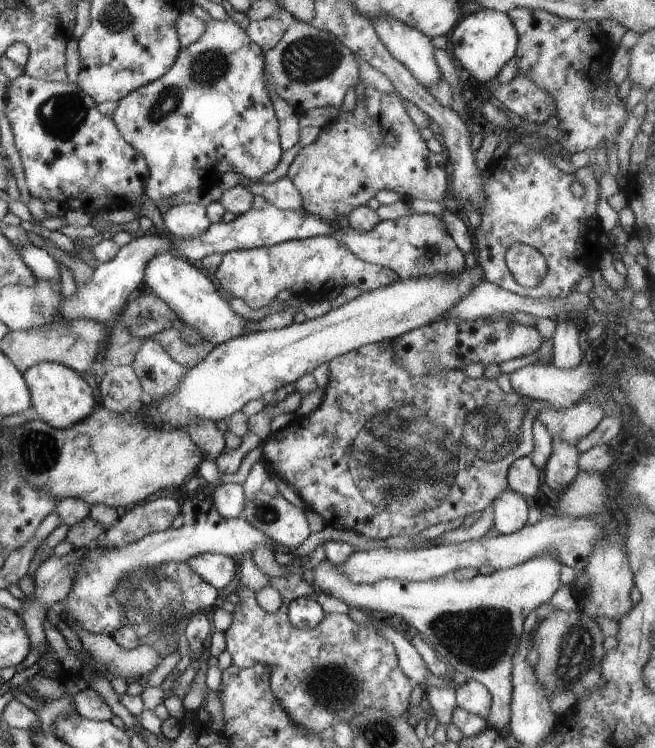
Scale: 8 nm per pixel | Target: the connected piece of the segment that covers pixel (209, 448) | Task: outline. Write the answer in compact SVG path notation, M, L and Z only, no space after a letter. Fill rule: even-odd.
M194 420L186 426L192 442L200 446L206 460L214 460L226 451L223 433L214 420Z

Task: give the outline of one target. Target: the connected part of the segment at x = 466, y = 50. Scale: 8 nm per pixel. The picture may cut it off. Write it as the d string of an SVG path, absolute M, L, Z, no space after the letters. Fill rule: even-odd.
M483 9L460 20L449 34L448 40L449 51L467 76L472 76L480 84L488 84L498 76L502 67L516 56L520 38L508 14Z

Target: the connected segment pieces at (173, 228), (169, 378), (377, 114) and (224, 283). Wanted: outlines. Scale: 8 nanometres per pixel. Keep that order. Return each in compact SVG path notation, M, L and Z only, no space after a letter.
M183 203L170 207L162 213L165 230L176 238L192 238L206 232L213 223L206 216L206 207Z
M145 338L145 344L129 365L136 372L145 398L149 400L168 396L189 369L174 361L164 346L153 338Z
M372 86L358 96L352 112L339 110L340 114L321 127L320 136L307 147L301 148L288 168L288 177L303 198L303 208L334 224L338 218L348 216L354 208L364 206L380 190L391 190L401 198L440 202L451 191L450 164L445 153L433 153L426 147L419 128L402 104L402 97L393 93L381 93Z
M315 236L289 240L270 247L228 251L223 254L218 270L211 276L215 281L220 282L221 288L224 288L228 296L232 294L234 297L242 298L252 310L268 306L270 302L274 302L283 295L298 296L307 301L323 301L335 288L356 286L360 292L365 293L388 286L399 279L398 274L389 268L356 258L356 254L346 244L330 236Z

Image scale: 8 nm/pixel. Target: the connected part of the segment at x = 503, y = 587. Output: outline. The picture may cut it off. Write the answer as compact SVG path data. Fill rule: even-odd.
M540 554L534 556L534 558L530 558L526 560L526 562L522 562L516 566L507 568L507 569L498 569L494 571L493 574L490 575L476 575L474 578L468 579L466 581L459 581L453 575L447 575L446 577L440 577L439 579L434 579L430 581L418 582L418 581L410 581L406 579L382 579L374 584L354 584L350 578L346 578L342 572L338 572L338 568L334 566L333 562L330 562L328 559L324 559L323 561L316 566L309 575L307 576L310 579L312 585L315 586L316 590L320 593L330 594L330 596L334 596L334 598L338 598L338 600L342 600L344 604L348 604L350 609L352 608L362 608L362 610L368 610L370 613L372 611L375 612L384 612L384 614L388 614L388 616L400 616L400 618L404 618L406 622L410 626L414 626L416 630L418 630L418 634L422 635L430 646L437 652L437 655L441 658L442 661L445 661L451 669L451 672L461 673L462 676L473 677L474 680L480 682L480 684L484 684L486 688L490 691L492 696L491 700L491 708L488 712L487 722L488 726L490 726L494 730L508 730L510 720L511 720L511 710L510 710L510 702L513 693L513 684L512 684L512 658L514 658L514 653L516 652L516 646L518 642L520 642L520 636L522 636L522 626L524 625L524 620L526 617L534 610L534 608L538 608L539 605L543 605L544 603L548 603L554 593L561 587L560 582L560 574L561 569L564 564L560 562L560 558L556 558L554 554Z

